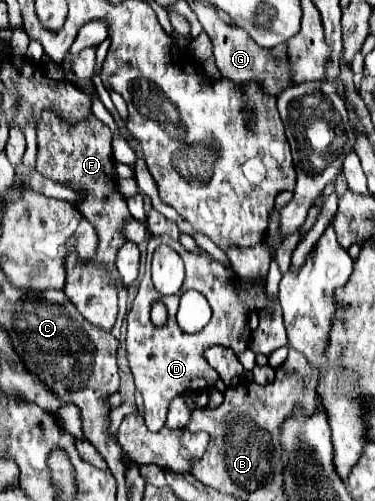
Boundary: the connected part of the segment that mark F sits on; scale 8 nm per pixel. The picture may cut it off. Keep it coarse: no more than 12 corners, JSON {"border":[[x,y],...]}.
{"border":[[44,113],[38,173],[82,195],[98,251],[66,257],[66,297],[90,323],[118,313],[116,253],[134,217],[112,133]]}

